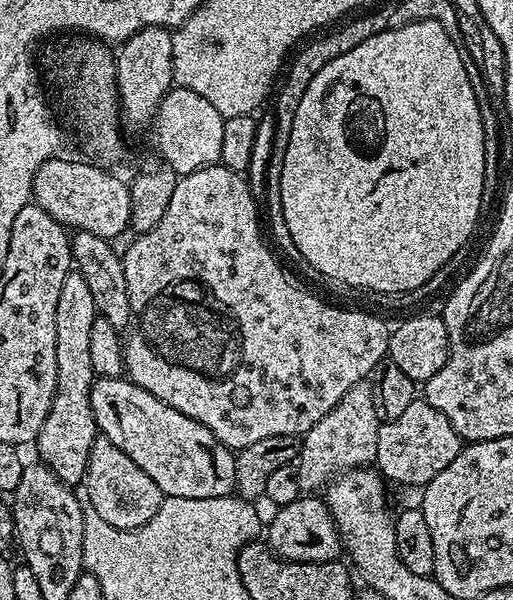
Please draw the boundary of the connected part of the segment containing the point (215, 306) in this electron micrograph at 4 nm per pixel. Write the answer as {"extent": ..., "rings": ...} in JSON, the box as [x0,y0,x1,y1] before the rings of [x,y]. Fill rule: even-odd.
{"extent":[122,165,389,449],"rings":[[[222,165],[202,167],[196,171],[180,174],[175,180],[173,197],[169,201],[169,206],[165,208],[165,214],[162,215],[161,221],[157,221],[157,225],[153,225],[153,229],[144,231],[138,237],[135,237],[135,240],[128,245],[127,251],[124,250],[122,252],[123,264],[125,265],[125,285],[129,293],[129,305],[131,306],[131,313],[134,319],[134,322],[132,322],[123,339],[123,366],[125,368],[126,378],[137,385],[141,385],[149,393],[153,393],[153,397],[165,401],[165,405],[173,405],[173,409],[185,413],[185,417],[189,417],[193,421],[205,425],[205,429],[209,429],[209,433],[213,433],[213,437],[217,437],[217,441],[221,441],[232,449],[248,447],[249,445],[253,445],[253,441],[262,441],[265,437],[281,437],[282,435],[302,437],[306,435],[309,429],[313,429],[313,425],[317,425],[317,421],[321,421],[321,417],[325,417],[325,413],[329,413],[329,409],[333,409],[333,405],[337,405],[337,401],[341,401],[341,397],[345,397],[345,393],[349,393],[349,389],[353,389],[358,383],[364,382],[370,376],[371,370],[385,358],[387,355],[387,336],[389,334],[389,327],[386,327],[377,316],[370,315],[367,311],[346,311],[343,307],[334,307],[333,304],[326,303],[325,300],[318,299],[317,296],[310,295],[307,291],[302,291],[297,284],[291,283],[290,277],[279,268],[279,263],[275,260],[276,252],[270,246],[267,248],[263,244],[263,235],[259,232],[261,211],[260,208],[259,211],[255,208],[255,199],[251,196],[251,187],[243,178],[244,176],[240,172],[231,171]]]}

